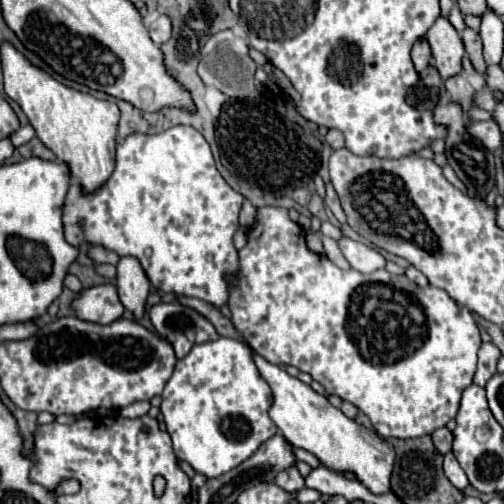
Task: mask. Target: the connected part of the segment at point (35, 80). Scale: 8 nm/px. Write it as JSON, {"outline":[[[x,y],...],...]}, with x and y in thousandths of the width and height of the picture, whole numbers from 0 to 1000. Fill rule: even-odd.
{"outline":[[[22,87],[2,91],[2,123],[10,187],[42,210],[69,254],[73,274],[97,298],[105,298],[117,321],[137,329],[141,353],[157,357],[165,385],[192,381],[216,357],[228,333],[228,270],[236,242],[232,206],[192,198],[181,187],[117,167],[93,143],[62,131]]]}

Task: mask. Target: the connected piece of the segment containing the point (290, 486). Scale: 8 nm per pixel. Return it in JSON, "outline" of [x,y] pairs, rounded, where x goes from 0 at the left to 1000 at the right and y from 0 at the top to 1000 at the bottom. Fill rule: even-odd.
{"outline":[[[581,929],[581,933],[565,933],[565,940],[554,940],[550,952],[546,952],[546,960],[558,972],[565,972],[569,980],[585,980],[589,972],[597,972],[605,964],[605,952],[589,937],[589,929]]]}

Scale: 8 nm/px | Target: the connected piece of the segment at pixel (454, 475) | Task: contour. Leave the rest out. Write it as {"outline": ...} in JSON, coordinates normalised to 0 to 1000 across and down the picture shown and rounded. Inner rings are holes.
{"outline":[[[887,897],[879,909],[883,909],[883,913],[879,913],[879,933],[883,933],[883,944],[895,952],[895,960],[899,960],[903,968],[923,972],[923,968],[931,964],[931,952],[927,952],[923,937],[915,933],[911,917],[903,913],[903,905],[899,905],[895,897]]]}

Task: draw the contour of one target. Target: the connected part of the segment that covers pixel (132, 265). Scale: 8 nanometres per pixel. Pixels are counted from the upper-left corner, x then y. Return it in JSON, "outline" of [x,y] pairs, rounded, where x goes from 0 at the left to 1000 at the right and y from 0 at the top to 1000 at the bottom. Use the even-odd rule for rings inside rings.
{"outline":[[[240,512],[232,524],[232,579],[244,611],[280,635],[296,587],[296,556],[268,512]]]}

